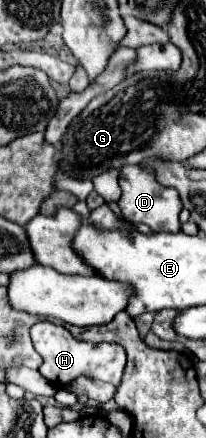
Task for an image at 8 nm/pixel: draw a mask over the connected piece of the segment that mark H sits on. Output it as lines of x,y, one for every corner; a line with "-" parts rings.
38,321
34,329
30,329
32,341
42,341
38,351
44,357
42,367
38,369
52,385
56,387
68,387
78,377
90,377
98,381
106,381
112,385
120,385
122,371
126,365
126,351
116,343
84,343
76,341
68,329
62,325
54,325
50,321

